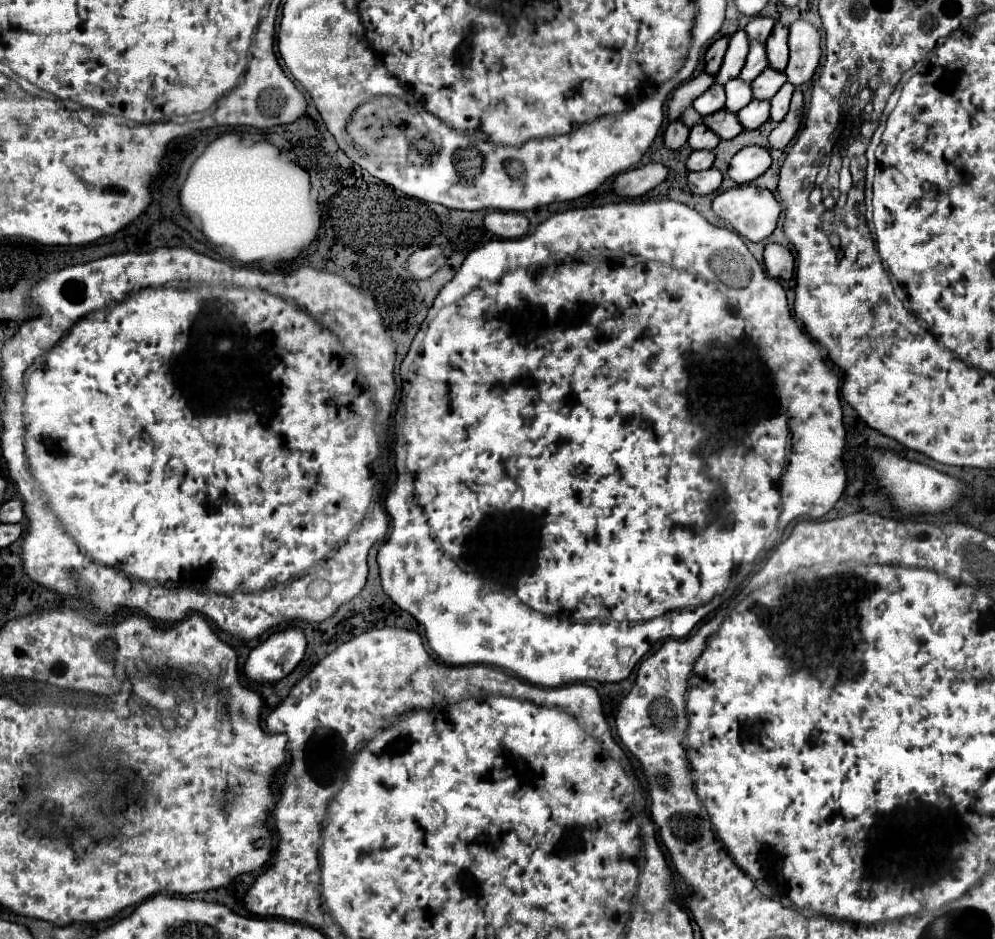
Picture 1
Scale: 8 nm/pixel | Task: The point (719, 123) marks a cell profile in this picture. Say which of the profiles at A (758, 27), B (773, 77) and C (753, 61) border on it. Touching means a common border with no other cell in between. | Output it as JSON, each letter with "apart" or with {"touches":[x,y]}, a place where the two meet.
{"A":"apart","B":"apart","C":"apart"}

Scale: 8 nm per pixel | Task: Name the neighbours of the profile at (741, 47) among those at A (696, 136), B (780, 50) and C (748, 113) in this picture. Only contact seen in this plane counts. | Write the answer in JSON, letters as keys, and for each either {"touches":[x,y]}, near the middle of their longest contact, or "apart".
{"A":"apart","B":"apart","C":"apart"}

